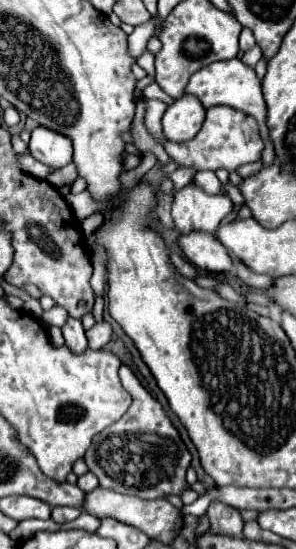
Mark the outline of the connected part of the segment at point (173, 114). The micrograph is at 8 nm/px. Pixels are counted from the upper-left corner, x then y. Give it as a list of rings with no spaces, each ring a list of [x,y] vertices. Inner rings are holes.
[[[184,95],[176,99],[162,117],[162,133],[166,141],[182,143],[192,139],[202,125],[204,113],[206,111],[196,97]]]

